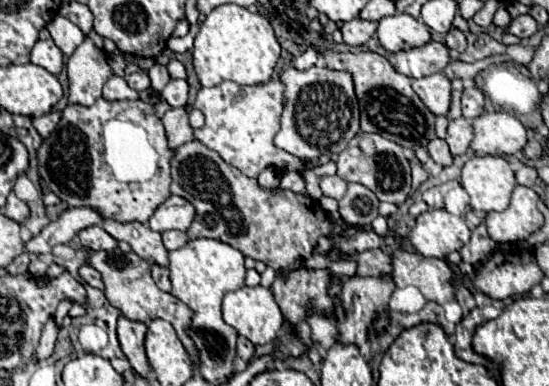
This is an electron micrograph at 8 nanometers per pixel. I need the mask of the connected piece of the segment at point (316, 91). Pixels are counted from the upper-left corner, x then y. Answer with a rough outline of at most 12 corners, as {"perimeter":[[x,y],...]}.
{"perimeter":[[347,71],[281,73],[275,147],[299,157],[341,151],[359,133]]}

